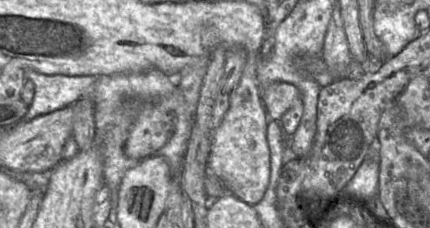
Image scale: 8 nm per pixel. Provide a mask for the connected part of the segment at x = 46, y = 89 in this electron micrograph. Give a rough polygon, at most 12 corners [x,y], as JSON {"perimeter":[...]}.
{"perimeter":[[23,68],[34,97],[22,121],[73,105],[94,76],[45,75]]}

